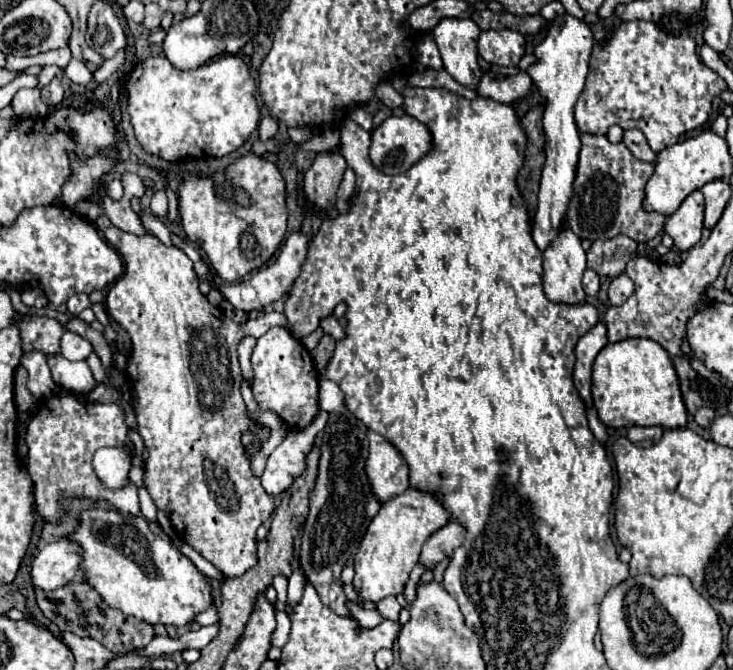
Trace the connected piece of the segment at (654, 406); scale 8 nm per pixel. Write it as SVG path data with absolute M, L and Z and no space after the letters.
M625 339L601 349L593 363L593 405L607 427L651 427L681 429L689 425L679 377L669 353L653 339Z

